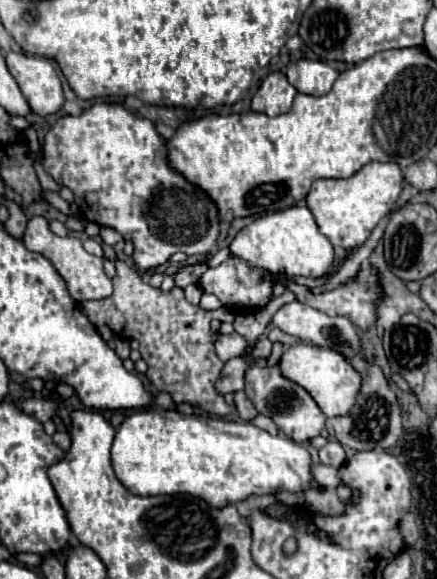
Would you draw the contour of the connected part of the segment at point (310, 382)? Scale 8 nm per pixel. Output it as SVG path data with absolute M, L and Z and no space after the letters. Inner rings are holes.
M295 343L293 347L289 347L283 353L279 365L281 365L281 373L285 373L285 377L289 377L289 381L297 381L297 385L301 385L303 389L309 389L309 395L317 401L317 405L321 405L321 411L327 417L347 415L349 409L353 407L355 397L361 387L361 377L345 361L345 357L341 353L329 351L329 349L319 349L311 343Z

